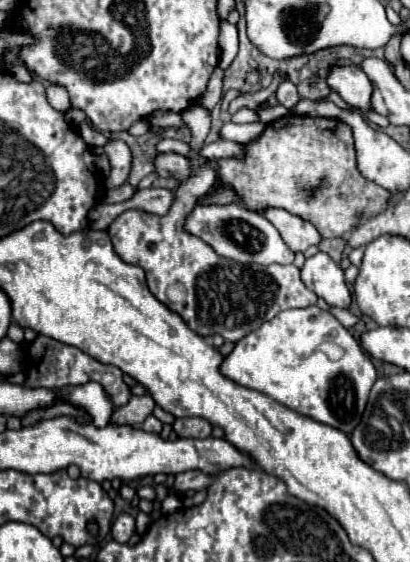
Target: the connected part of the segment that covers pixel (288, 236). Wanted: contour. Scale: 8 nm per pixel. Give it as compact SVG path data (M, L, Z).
M265 211L263 213L281 233L283 241L291 251L305 251L311 245L319 245L321 235L319 231L305 219L299 219L297 215L291 215L287 211Z

